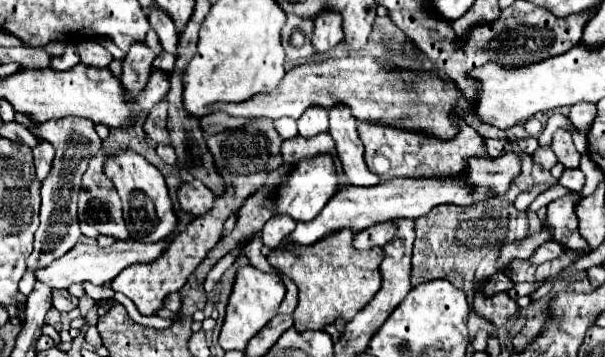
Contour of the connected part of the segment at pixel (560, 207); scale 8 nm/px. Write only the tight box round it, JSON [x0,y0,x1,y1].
[544,193,588,250]

